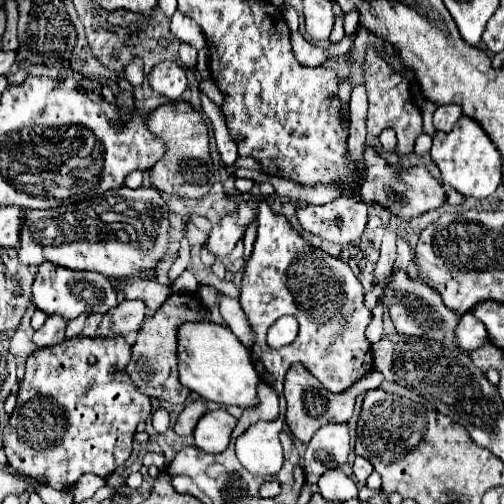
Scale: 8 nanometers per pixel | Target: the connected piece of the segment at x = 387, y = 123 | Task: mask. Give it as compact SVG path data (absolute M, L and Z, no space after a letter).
M369 47L367 59L365 59L365 89L369 95L369 115L367 115L367 133L369 135L379 135L383 129L393 127L397 133L397 151L399 153L411 153L415 139L423 131L423 119L421 111L413 105L411 91L409 91L409 81L405 75L395 73L383 59L381 55Z

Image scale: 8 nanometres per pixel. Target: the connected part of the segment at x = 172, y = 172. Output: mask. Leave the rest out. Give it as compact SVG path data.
M171 101L145 119L145 127L165 143L165 155L151 167L151 183L157 191L165 191L181 197L203 197L215 183L215 167L209 157L209 133L203 117L187 101Z

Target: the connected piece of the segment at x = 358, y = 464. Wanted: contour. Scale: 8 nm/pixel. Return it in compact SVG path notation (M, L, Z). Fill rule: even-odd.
M355 457L355 461L353 461L353 473L355 473L355 479L363 485L365 479L373 473L373 467L371 467L371 463L367 459Z

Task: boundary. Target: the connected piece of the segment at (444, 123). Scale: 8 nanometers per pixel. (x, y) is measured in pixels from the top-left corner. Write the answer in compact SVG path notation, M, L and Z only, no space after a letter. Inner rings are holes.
M453 103L451 105L441 105L433 113L433 125L435 125L437 131L449 133L459 117L461 117L461 107L459 105L453 105Z

